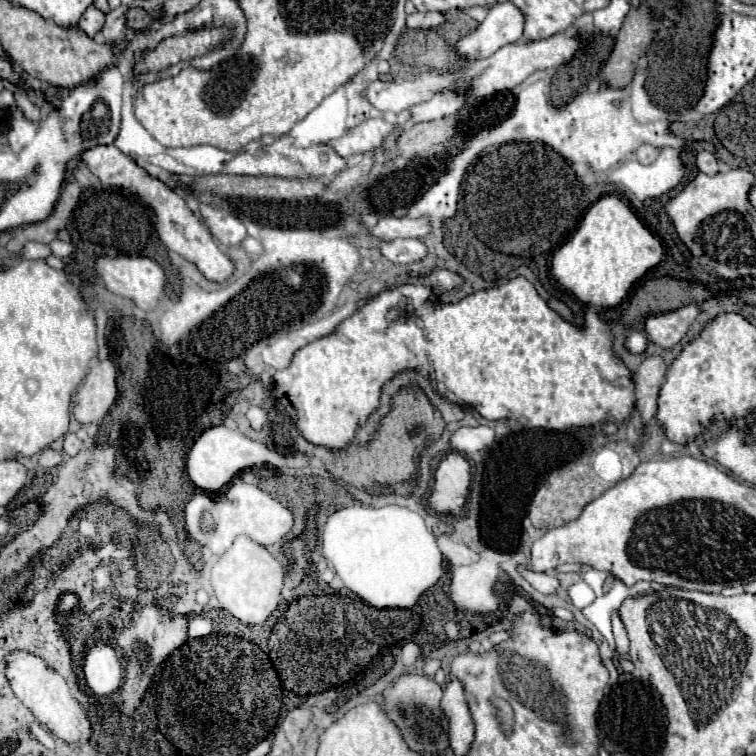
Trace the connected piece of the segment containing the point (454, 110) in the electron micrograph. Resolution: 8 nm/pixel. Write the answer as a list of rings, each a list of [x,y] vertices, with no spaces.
[[[440,92],[430,100],[410,108],[410,122],[430,122],[446,116],[456,116],[464,108],[464,94],[458,92]]]

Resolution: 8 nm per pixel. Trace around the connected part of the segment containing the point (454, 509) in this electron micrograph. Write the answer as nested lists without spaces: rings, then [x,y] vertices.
[[[448,454],[436,470],[436,486],[430,508],[460,516],[466,506],[470,486],[470,464],[462,454]]]

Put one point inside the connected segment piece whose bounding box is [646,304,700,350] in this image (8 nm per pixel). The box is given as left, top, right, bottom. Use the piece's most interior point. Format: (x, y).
(667, 330)

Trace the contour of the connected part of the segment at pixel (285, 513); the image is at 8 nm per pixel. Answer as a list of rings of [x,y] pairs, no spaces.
[[[242,480],[230,482],[220,496],[210,496],[198,490],[184,508],[186,532],[200,546],[208,546],[212,552],[222,554],[236,536],[248,536],[262,546],[276,544],[292,528],[292,512],[284,508],[276,498],[262,492],[254,484]]]

